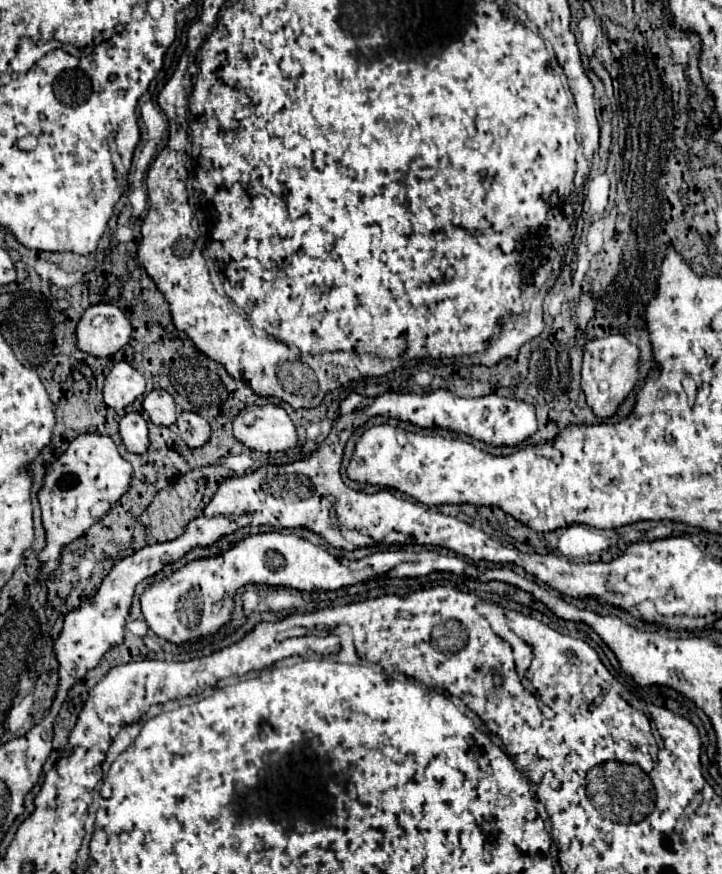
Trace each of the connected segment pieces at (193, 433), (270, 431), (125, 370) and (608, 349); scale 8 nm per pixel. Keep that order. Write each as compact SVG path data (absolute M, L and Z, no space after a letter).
M182 412L182 414L178 414L176 426L180 430L180 438L190 448L200 448L210 438L210 424L208 424L208 420L202 418L196 412Z
M276 404L244 408L234 418L234 436L258 452L282 452L296 446L296 428Z
M124 360L116 362L104 380L104 402L116 410L126 408L136 400L136 396L144 394L144 388L146 380L136 368Z
M613 335L606 338L588 338L584 344L584 364L582 364L582 390L586 394L588 406L598 414L600 418L612 416L622 400L630 394L630 390L636 386L636 374L638 374L638 358L640 350L630 344L626 338L624 342L614 342Z

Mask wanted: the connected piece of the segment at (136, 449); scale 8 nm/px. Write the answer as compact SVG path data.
M128 412L120 420L120 438L130 452L134 452L134 454L146 452L146 448L148 448L148 426L146 426L146 420L142 418L140 412Z

